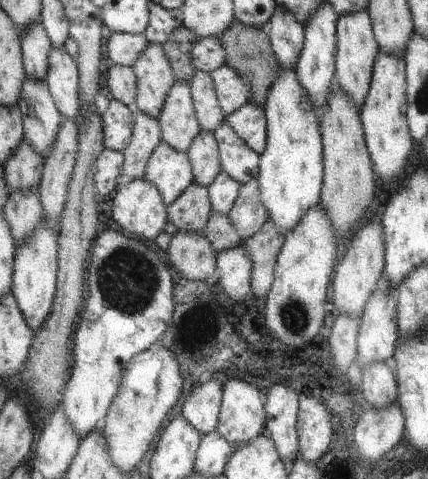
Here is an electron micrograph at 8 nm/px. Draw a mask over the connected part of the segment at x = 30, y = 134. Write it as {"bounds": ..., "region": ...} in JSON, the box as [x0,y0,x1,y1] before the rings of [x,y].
{"bounds":[18,77,63,157],"region":[[[26,77],[18,106],[24,117],[24,137],[47,157],[59,136],[63,115],[48,83]]]}

